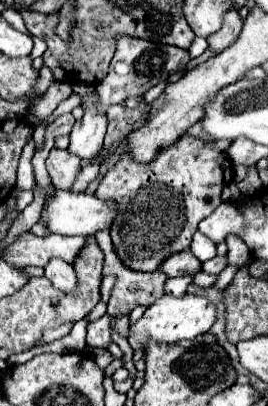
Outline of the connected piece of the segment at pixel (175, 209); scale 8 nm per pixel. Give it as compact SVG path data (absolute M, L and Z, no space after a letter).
M183 135L171 149L163 149L151 163L143 165L133 161L127 155L121 155L117 165L107 171L103 177L97 197L101 199L117 199L119 201L119 215L111 227L111 239L119 259L135 271L157 271L157 267L173 253L185 251L191 245L191 237L197 231L197 225L205 215L213 213L221 203L223 187L234 178L233 164L223 151L215 149L209 141L199 137Z

